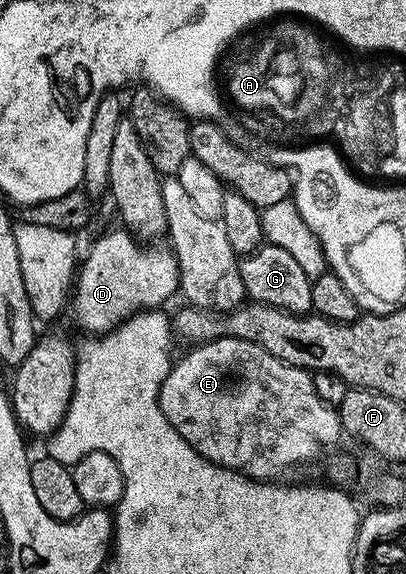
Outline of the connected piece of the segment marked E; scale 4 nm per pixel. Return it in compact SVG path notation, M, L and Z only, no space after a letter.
M221 336L219 340L207 340L205 344L200 344L189 349L183 360L175 359L169 374L164 378L160 386L158 401L160 410L164 410L164 416L172 422L174 429L188 442L188 446L195 448L208 462L218 464L222 468L231 468L233 472L240 472L243 476L250 477L251 480L261 480L263 482L286 482L289 476L297 470L301 464L310 464L325 448L330 448L338 439L343 439L342 420L338 416L338 409L333 404L326 404L320 394L316 394L314 377L305 368L297 368L264 350L260 345L253 344L247 340L241 340L235 336Z

